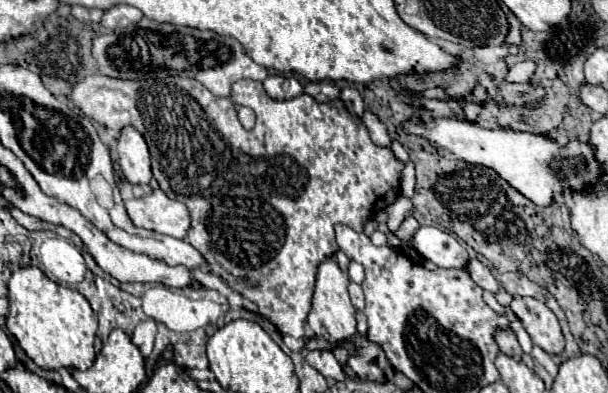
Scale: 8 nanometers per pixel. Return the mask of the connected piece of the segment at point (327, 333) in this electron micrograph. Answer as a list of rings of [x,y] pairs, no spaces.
[[[335,255],[325,257],[319,263],[319,267],[317,267],[317,283],[315,283],[313,303],[311,303],[311,311],[309,311],[309,327],[311,327],[311,331],[315,335],[325,337],[331,343],[349,339],[357,331],[357,325],[355,325],[355,307],[351,305],[351,299],[349,299],[349,293],[347,293],[347,285],[349,285],[349,277],[337,265]]]

